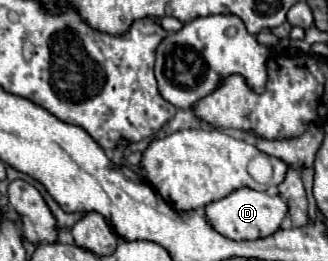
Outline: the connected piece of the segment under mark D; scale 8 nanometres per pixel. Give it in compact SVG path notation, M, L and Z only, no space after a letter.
M238 188L230 196L216 200L206 206L206 218L224 236L232 240L256 240L266 238L280 230L282 222L288 218L288 204L282 196L270 196L268 192L256 192L250 188Z

